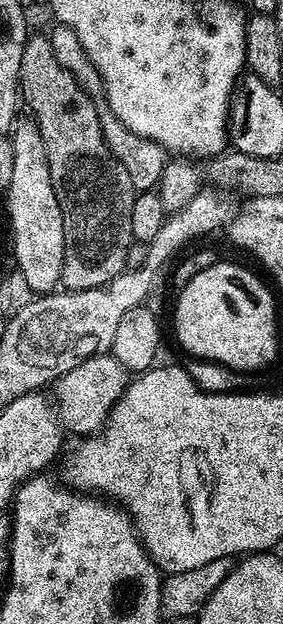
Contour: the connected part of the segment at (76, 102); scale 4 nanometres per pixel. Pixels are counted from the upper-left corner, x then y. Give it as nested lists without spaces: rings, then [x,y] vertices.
[[[30,33],[23,48],[21,61],[20,97],[29,105],[32,121],[39,128],[39,136],[43,136],[43,152],[47,152],[47,164],[51,168],[51,184],[55,188],[55,196],[59,200],[59,208],[63,216],[63,240],[65,255],[63,256],[63,272],[60,285],[66,291],[99,288],[126,269],[125,261],[130,254],[129,246],[135,241],[131,232],[131,204],[135,191],[131,184],[131,176],[127,176],[127,168],[113,158],[111,148],[107,148],[107,140],[103,140],[103,128],[99,128],[99,107],[83,92],[81,85],[55,60],[55,52],[51,52],[51,44],[44,33]]]

